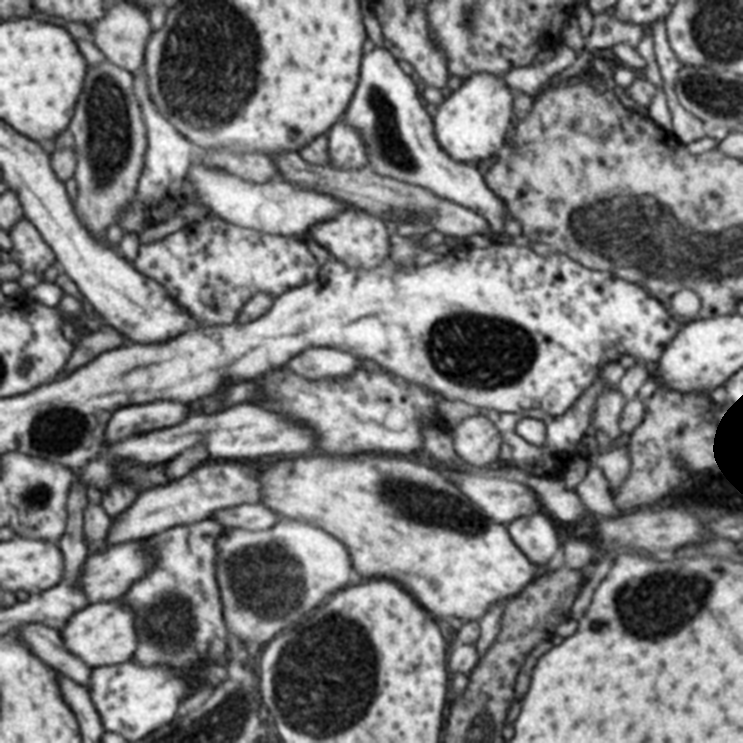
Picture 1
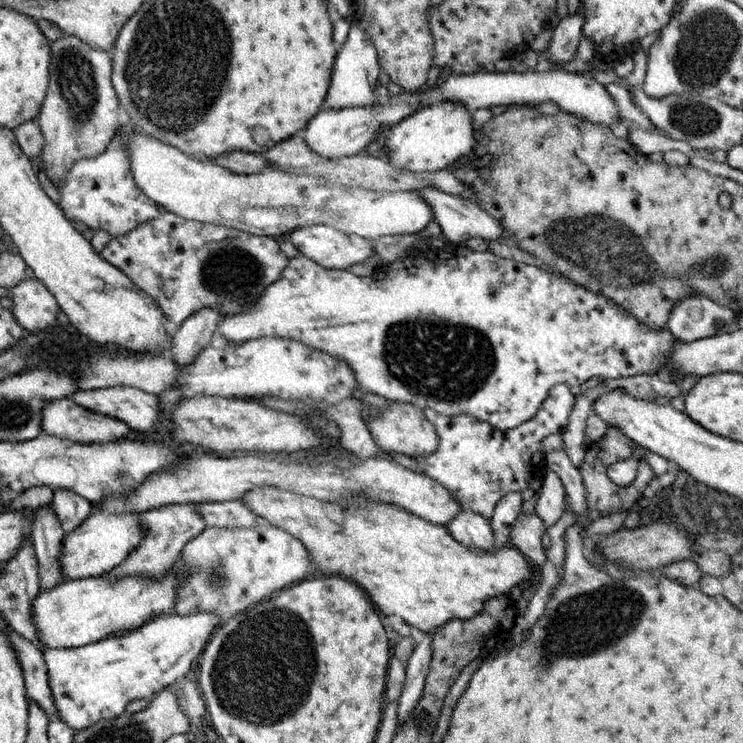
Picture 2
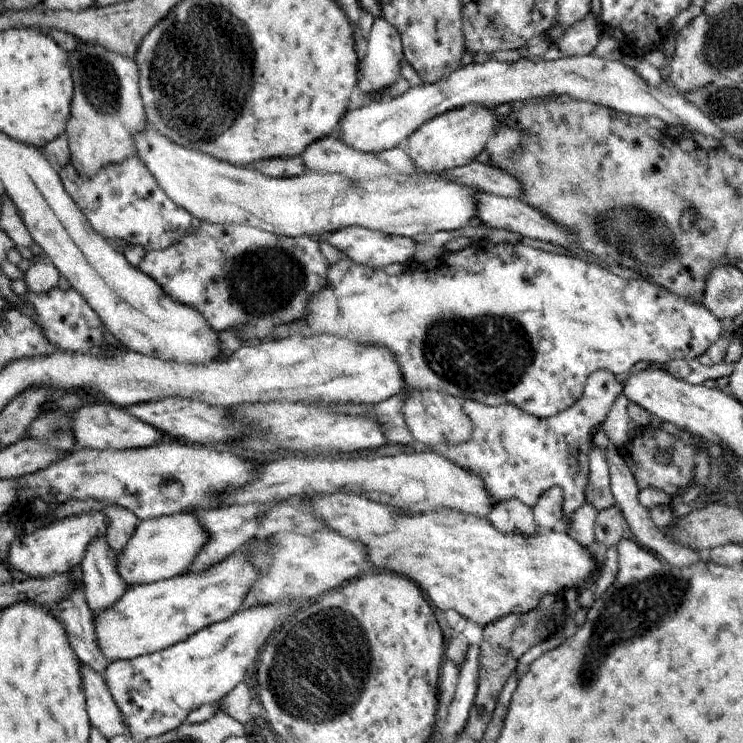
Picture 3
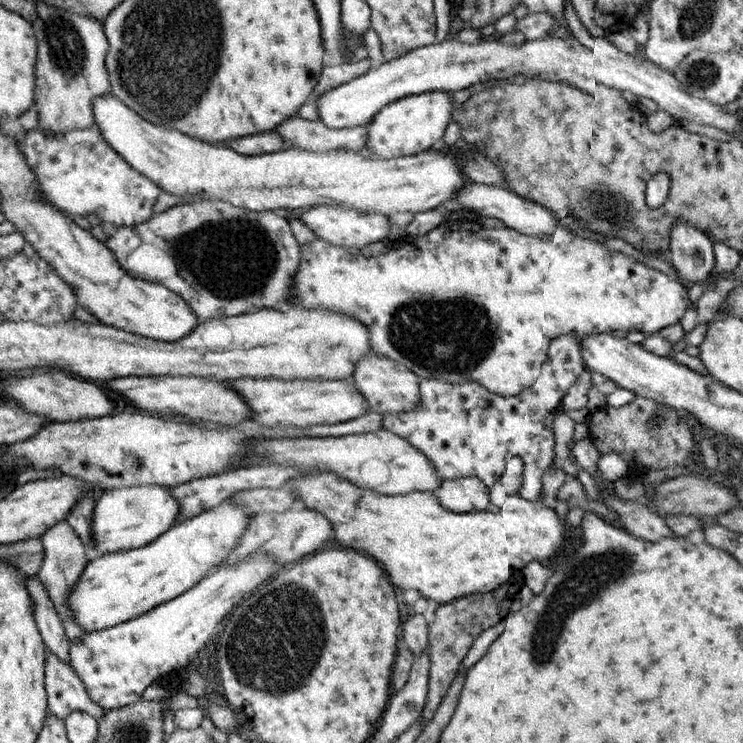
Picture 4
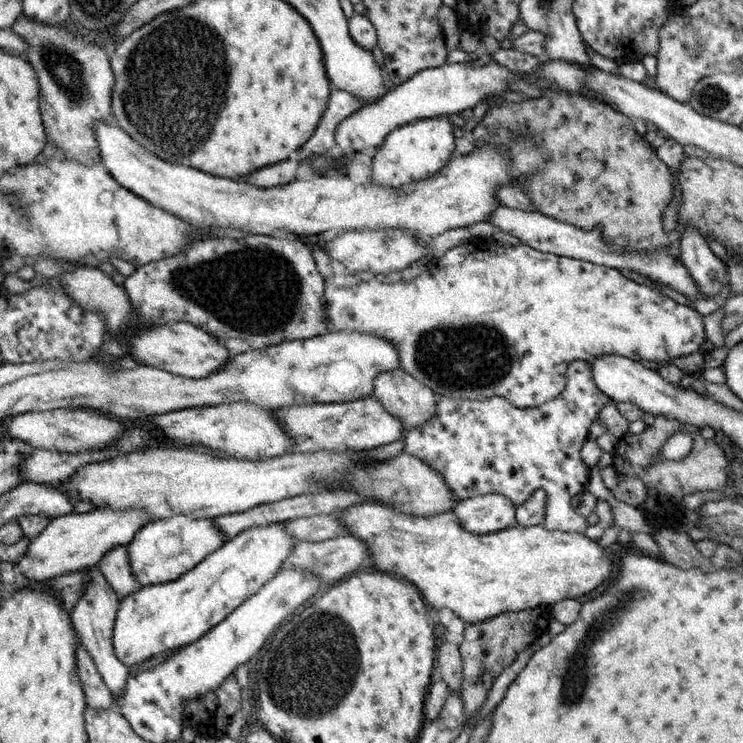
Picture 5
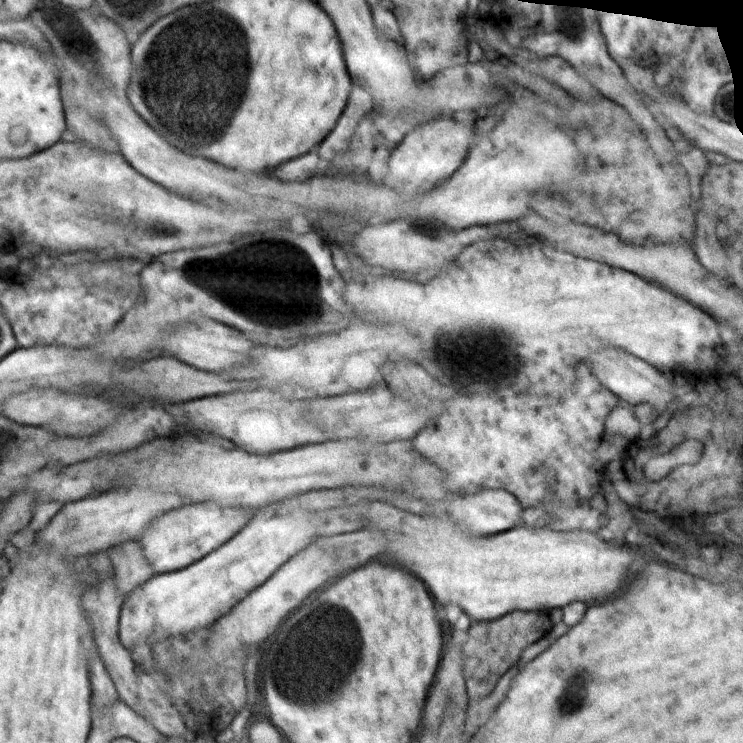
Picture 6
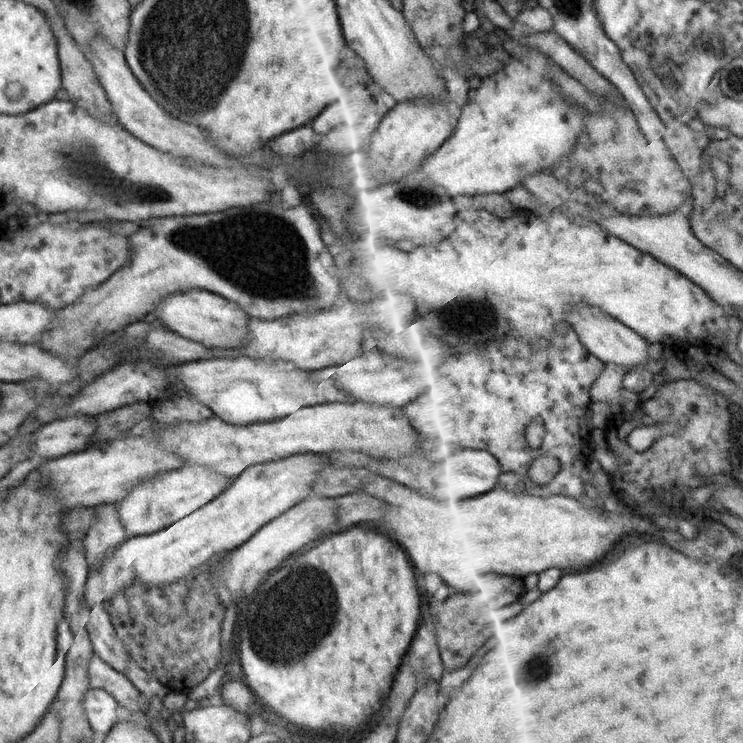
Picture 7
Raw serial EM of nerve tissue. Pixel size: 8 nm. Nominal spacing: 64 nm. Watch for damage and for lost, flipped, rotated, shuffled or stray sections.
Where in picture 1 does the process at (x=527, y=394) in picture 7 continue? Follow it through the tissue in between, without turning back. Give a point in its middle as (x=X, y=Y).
(x=564, y=434)

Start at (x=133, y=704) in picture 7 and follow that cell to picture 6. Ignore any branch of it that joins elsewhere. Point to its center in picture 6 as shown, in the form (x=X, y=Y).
(x=120, y=721)

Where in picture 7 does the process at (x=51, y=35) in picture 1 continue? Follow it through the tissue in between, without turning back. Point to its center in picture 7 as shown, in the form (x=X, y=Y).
(x=7, y=58)

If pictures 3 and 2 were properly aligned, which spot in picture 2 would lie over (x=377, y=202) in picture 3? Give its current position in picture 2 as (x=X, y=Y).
(x=344, y=203)

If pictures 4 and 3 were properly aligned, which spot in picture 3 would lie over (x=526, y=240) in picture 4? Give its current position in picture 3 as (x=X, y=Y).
(x=560, y=258)

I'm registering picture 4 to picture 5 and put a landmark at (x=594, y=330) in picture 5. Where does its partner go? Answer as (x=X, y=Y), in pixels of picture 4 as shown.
(x=575, y=301)

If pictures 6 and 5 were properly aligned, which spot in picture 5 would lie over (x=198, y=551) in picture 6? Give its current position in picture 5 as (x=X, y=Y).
(x=190, y=561)

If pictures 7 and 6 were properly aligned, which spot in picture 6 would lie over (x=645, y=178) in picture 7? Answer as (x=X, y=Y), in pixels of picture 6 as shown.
(x=646, y=207)

